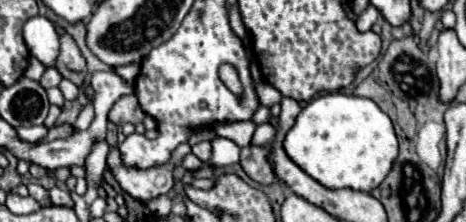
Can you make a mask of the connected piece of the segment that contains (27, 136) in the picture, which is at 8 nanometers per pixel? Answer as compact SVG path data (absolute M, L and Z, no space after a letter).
M18 126L16 136L24 142L38 142L48 130L44 126Z

